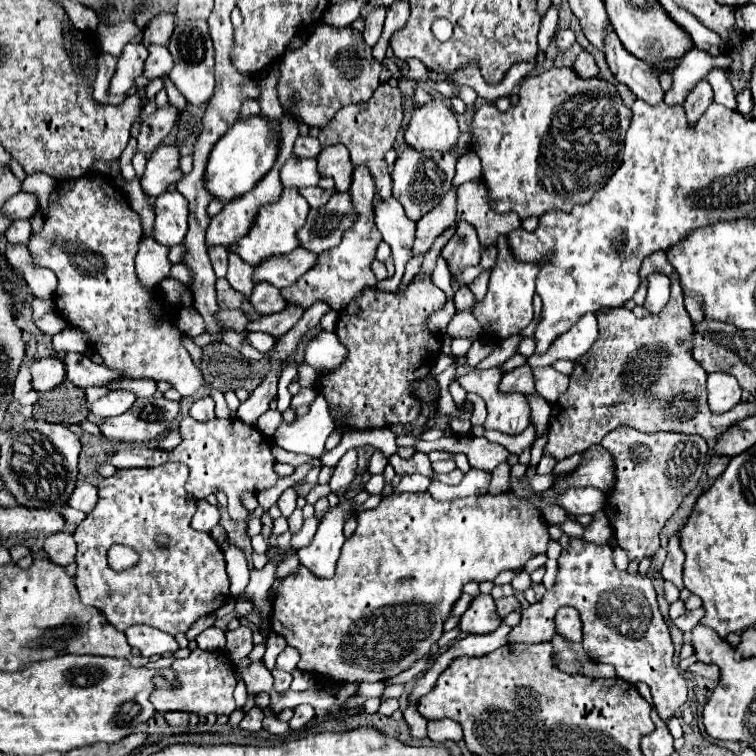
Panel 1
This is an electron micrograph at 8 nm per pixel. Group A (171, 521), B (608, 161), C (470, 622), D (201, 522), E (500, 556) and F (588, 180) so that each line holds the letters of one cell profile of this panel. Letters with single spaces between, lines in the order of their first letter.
A
B F
C
D
E

